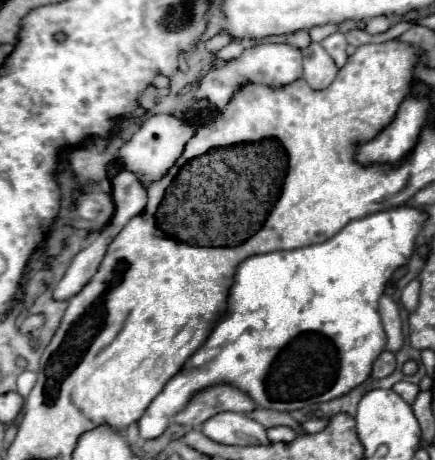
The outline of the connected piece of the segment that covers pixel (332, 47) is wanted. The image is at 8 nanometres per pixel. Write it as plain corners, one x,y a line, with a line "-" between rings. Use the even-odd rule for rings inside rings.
336,32
336,34
328,36
328,38
324,38
324,40
322,40
322,46
324,46
324,50
328,50
328,54
330,54
332,60
336,62
336,66
342,68
344,62
346,62
346,58
348,58
348,54
346,54
346,48
348,48
346,36

